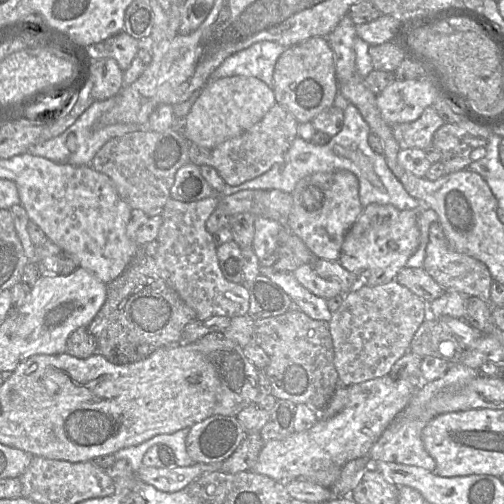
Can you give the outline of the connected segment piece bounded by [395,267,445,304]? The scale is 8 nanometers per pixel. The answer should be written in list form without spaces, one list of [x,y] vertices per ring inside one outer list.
[[[403,268],[395,280],[427,304],[442,296],[445,290],[423,269]]]

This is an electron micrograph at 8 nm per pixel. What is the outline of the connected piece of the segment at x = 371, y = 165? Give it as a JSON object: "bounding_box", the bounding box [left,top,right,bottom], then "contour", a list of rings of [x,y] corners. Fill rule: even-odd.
{"bounding_box":[216,103,424,210],"contour":[[[341,103],[344,112],[342,130],[331,138],[325,145],[316,145],[296,137],[281,163],[274,165],[263,175],[244,182],[238,186],[225,186],[216,195],[233,195],[241,190],[281,190],[291,193],[298,182],[312,174],[323,172],[332,173],[339,170],[352,172],[359,180],[359,199],[363,208],[370,204],[392,205],[399,210],[421,210],[424,206],[413,198],[403,187],[388,167],[385,157],[375,153],[369,145],[370,127],[363,119],[360,111],[350,103]]]}

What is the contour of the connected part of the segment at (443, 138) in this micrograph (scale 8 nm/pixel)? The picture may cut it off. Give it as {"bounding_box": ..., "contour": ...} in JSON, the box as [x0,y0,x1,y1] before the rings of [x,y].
{"bounding_box":[432,119,491,174],"contour":[[[463,119],[459,123],[445,123],[434,134],[432,144],[440,154],[446,174],[469,168],[471,152],[489,143],[491,131]]]}

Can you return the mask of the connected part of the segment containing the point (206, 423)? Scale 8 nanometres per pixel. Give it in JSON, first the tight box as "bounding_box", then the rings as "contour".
{"bounding_box":[186,415,246,463],"contour":[[[212,415],[193,425],[186,437],[186,450],[194,463],[222,463],[246,438],[235,416]]]}

